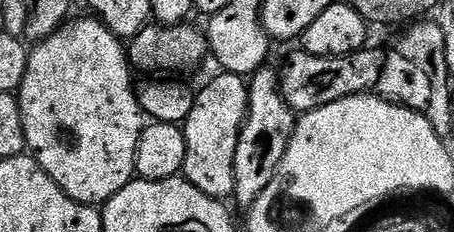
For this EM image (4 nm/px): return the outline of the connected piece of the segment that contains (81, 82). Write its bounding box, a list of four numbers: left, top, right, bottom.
[19,17,143,205]

